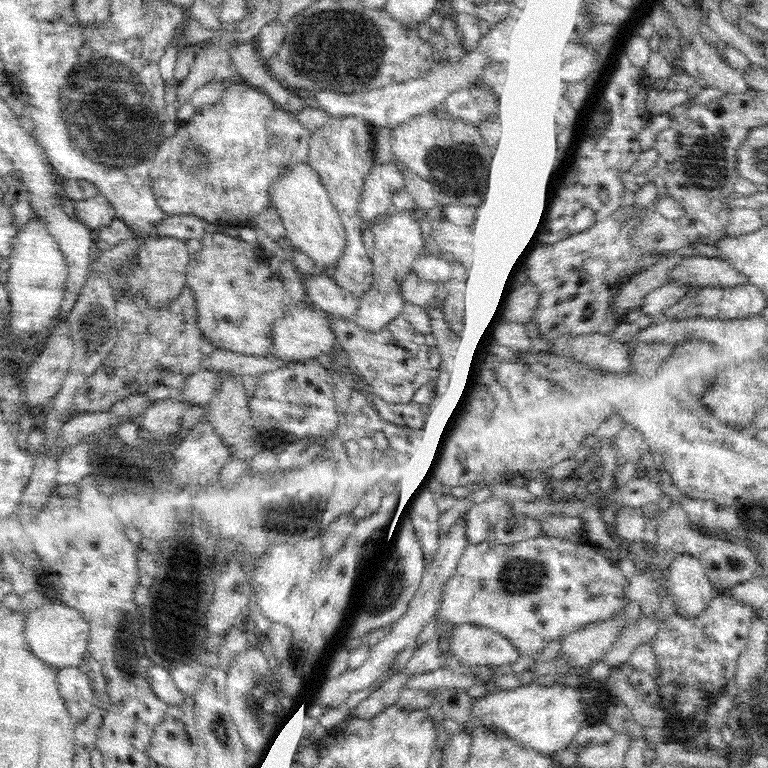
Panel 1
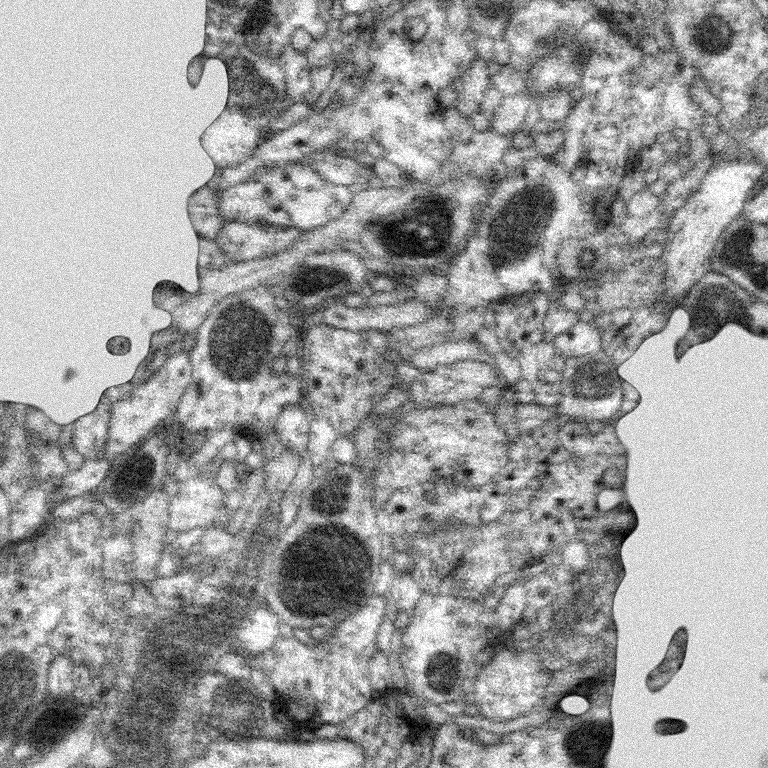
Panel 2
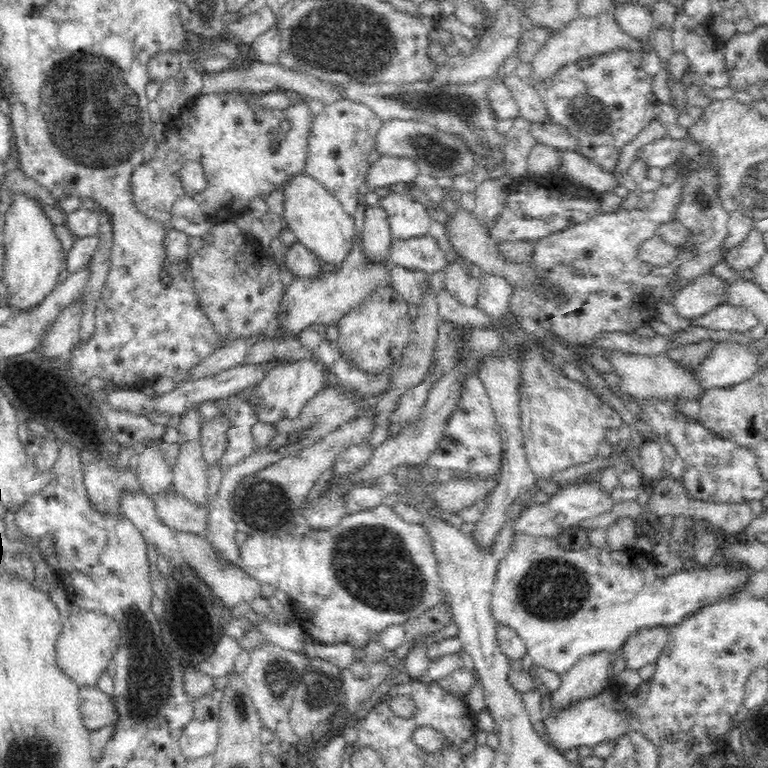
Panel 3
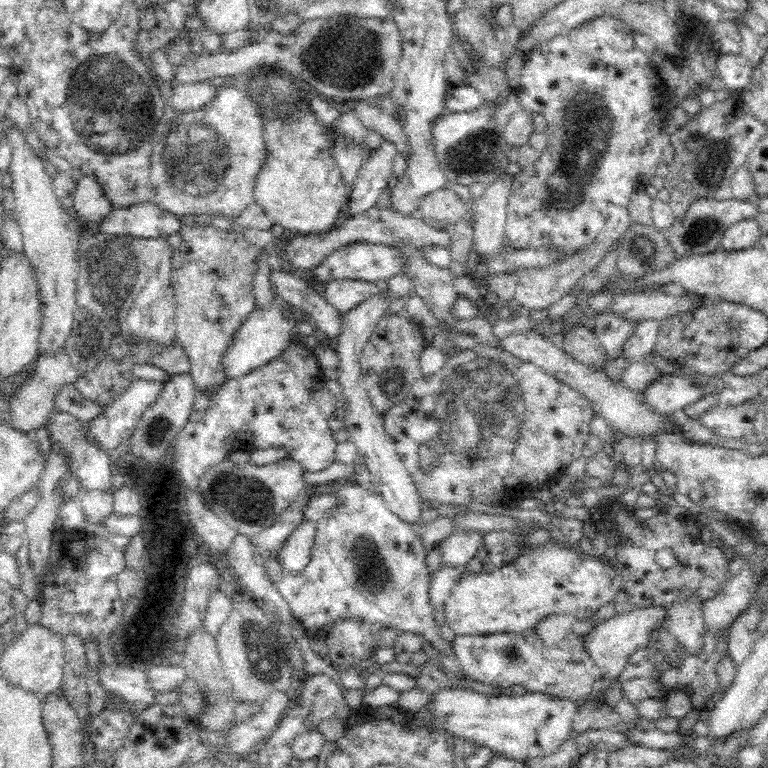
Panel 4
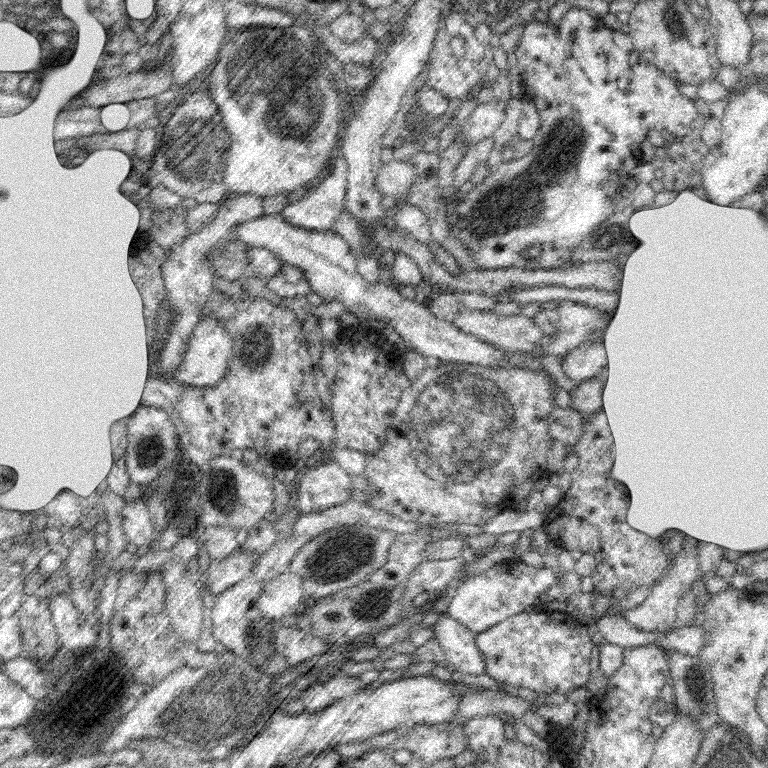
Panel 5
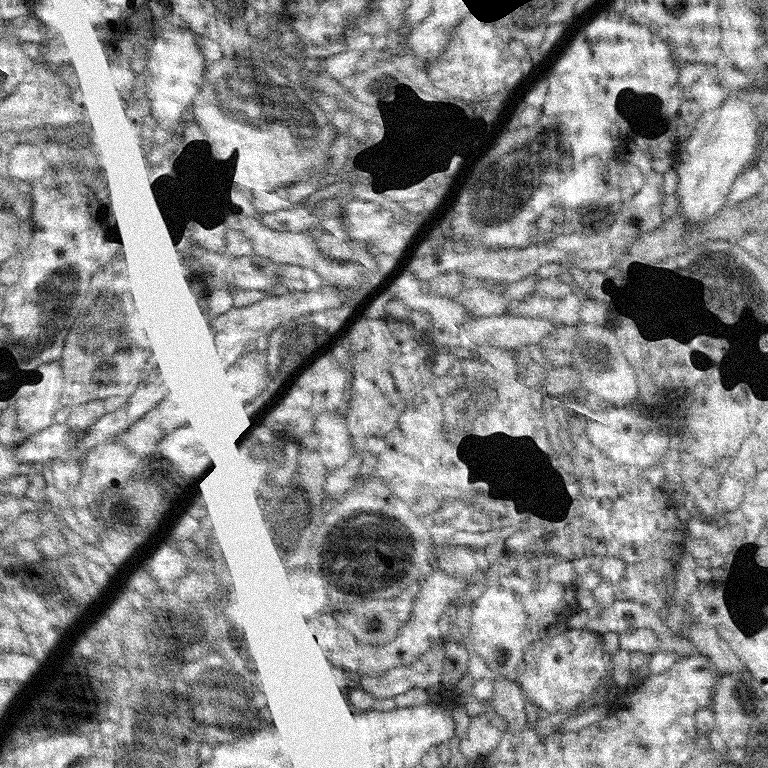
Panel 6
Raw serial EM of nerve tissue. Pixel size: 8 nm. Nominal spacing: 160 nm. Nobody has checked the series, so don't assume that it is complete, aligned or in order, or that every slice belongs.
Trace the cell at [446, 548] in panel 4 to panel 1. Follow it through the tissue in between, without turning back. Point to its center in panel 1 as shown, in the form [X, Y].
[477, 521]

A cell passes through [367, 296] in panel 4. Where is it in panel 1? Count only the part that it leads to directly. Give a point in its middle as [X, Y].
[325, 295]

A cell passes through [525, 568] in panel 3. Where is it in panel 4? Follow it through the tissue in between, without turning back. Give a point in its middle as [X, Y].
[551, 580]

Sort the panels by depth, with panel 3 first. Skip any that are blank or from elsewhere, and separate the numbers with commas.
3, 1, 4, 5, 6, 2

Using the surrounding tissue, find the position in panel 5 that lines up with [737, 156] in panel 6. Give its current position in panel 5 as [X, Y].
[743, 176]

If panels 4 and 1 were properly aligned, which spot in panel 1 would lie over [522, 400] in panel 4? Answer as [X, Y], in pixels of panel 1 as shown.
[501, 399]

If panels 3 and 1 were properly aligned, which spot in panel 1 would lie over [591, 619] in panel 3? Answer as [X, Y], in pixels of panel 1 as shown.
[568, 608]

